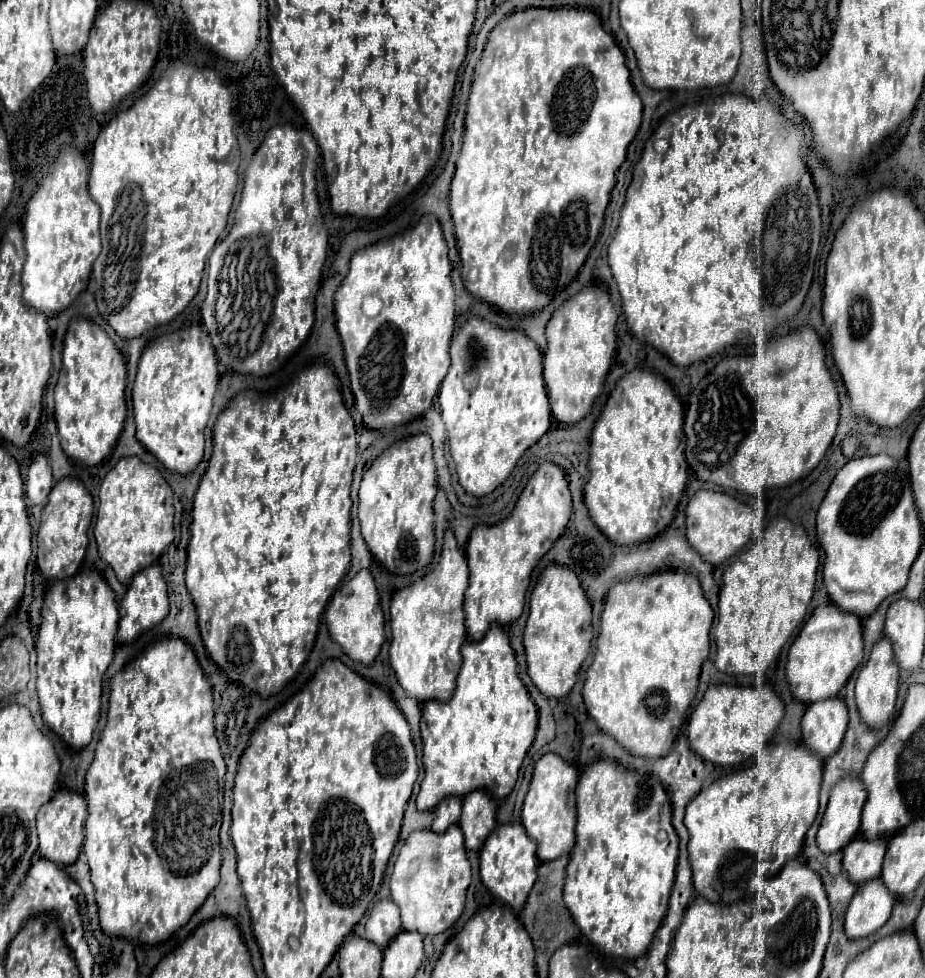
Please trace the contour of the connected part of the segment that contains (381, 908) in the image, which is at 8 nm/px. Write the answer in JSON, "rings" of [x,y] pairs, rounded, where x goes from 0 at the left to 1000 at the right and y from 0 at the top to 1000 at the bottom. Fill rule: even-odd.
{"rings":[[[423,919],[408,921],[403,931],[399,934],[395,958],[405,962],[405,966],[410,968],[418,968],[418,962],[423,962],[423,958],[427,958],[427,954],[431,952],[434,952],[434,942],[427,923]]]}

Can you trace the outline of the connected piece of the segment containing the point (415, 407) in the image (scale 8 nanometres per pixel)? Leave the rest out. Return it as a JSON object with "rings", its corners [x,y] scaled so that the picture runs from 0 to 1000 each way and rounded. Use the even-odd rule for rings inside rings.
{"rings":[[[457,220],[446,232],[421,246],[410,246],[408,251],[399,251],[382,259],[377,279],[362,300],[362,322],[379,383],[379,398],[397,437],[416,441],[457,424],[468,414],[475,392],[485,377],[485,349],[492,338],[490,304],[483,248],[479,244],[477,230],[468,220]],[[403,302],[412,306],[412,318],[405,324],[399,324],[392,318],[392,310]]]}

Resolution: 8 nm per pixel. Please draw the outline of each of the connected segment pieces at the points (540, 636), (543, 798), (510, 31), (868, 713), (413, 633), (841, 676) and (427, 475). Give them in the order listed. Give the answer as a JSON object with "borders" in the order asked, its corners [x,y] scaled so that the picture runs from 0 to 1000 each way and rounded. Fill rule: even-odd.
{"borders":[[[[591,578],[583,592],[578,602],[574,604],[574,617],[572,617],[572,631],[565,645],[565,660],[568,660],[568,672],[572,682],[572,692],[581,700],[581,704],[589,713],[611,713],[617,702],[624,696],[624,686],[628,684],[641,653],[641,641],[639,641],[639,619],[637,612],[628,600],[628,594],[613,582],[611,578]]],[[[591,770],[587,772],[576,786],[576,794],[572,801],[572,809],[568,813],[563,839],[570,848],[570,854],[581,862],[583,880],[598,880],[600,876],[617,872],[622,864],[622,803],[624,803],[624,786],[611,780],[604,772]]],[[[572,7],[565,11],[555,11],[548,15],[535,30],[531,30],[529,40],[524,44],[522,56],[516,62],[509,95],[505,101],[505,116],[503,116],[503,138],[498,158],[492,169],[492,179],[485,197],[485,212],[488,222],[492,228],[492,242],[498,263],[498,281],[505,298],[546,320],[561,320],[572,322],[585,314],[589,314],[596,304],[606,298],[615,287],[622,285],[626,273],[632,269],[648,234],[652,230],[652,218],[658,208],[658,197],[665,189],[665,175],[676,165],[678,150],[684,144],[691,128],[693,128],[693,101],[682,87],[682,77],[676,66],[676,56],[665,44],[663,36],[652,32],[652,24],[639,7],[596,7],[583,9]]],[[[952,651],[939,670],[939,676],[935,678],[935,682],[929,686],[926,690],[926,700],[924,700],[924,717],[926,717],[926,725],[931,735],[948,745],[952,741],[957,741],[963,731],[968,729],[968,715],[970,715],[970,700],[972,700],[972,680],[968,676],[963,657],[959,655],[959,651]]],[[[488,541],[479,547],[475,576],[449,596],[423,610],[423,682],[438,704],[451,717],[488,713],[498,684],[498,660],[505,653],[501,608],[507,598],[503,567]]],[[[892,619],[879,623],[877,631],[864,645],[857,660],[853,662],[849,690],[857,713],[864,715],[866,719],[877,719],[903,713],[931,676],[933,676],[931,633],[922,627],[914,627],[905,619]]],[[[451,443],[418,457],[395,482],[388,498],[386,527],[399,563],[423,586],[442,588],[457,582],[468,567],[468,510],[472,484],[466,447]]]]}

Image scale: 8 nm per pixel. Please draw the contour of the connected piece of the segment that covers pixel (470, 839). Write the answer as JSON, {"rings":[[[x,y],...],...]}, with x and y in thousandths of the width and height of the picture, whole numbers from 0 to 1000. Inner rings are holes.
{"rings":[[[514,807],[501,815],[501,831],[496,837],[496,846],[503,854],[503,866],[518,870],[531,848],[535,846],[537,821],[535,817],[522,809]]]}

